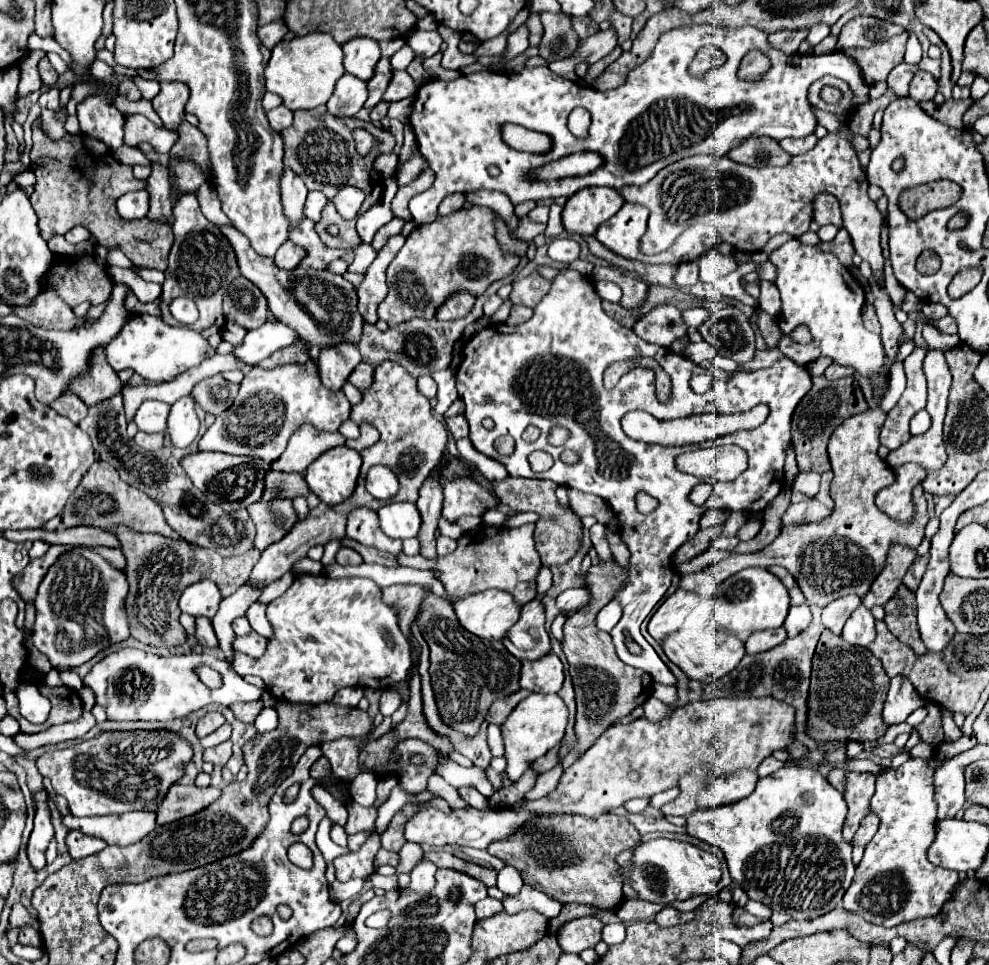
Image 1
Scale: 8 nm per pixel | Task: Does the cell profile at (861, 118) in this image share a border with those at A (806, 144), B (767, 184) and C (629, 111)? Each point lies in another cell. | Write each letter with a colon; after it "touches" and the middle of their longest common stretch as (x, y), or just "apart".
A: apart
B: touches (847, 122)
C: touches (862, 104)

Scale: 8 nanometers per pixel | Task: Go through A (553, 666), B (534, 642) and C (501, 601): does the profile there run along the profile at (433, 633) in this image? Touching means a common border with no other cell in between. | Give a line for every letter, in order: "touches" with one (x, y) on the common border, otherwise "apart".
A: touches (519, 675)
B: touches (510, 652)
C: touches (467, 629)

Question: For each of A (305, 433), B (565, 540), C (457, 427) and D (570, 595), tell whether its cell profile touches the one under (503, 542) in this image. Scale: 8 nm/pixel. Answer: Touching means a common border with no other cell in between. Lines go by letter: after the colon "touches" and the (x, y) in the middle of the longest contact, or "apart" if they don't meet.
A: apart
B: touches (535, 545)
C: apart
D: apart

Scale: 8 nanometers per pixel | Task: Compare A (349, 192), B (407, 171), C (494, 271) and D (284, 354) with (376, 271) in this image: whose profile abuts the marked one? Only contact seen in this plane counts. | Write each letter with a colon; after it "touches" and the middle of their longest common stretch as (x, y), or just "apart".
A: apart
B: apart
C: touches (386, 279)
D: apart

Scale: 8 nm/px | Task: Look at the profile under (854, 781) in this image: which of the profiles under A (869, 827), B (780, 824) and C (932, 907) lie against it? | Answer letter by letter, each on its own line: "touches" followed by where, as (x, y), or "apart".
A: touches (859, 824)
B: touches (844, 819)
C: touches (872, 796)

